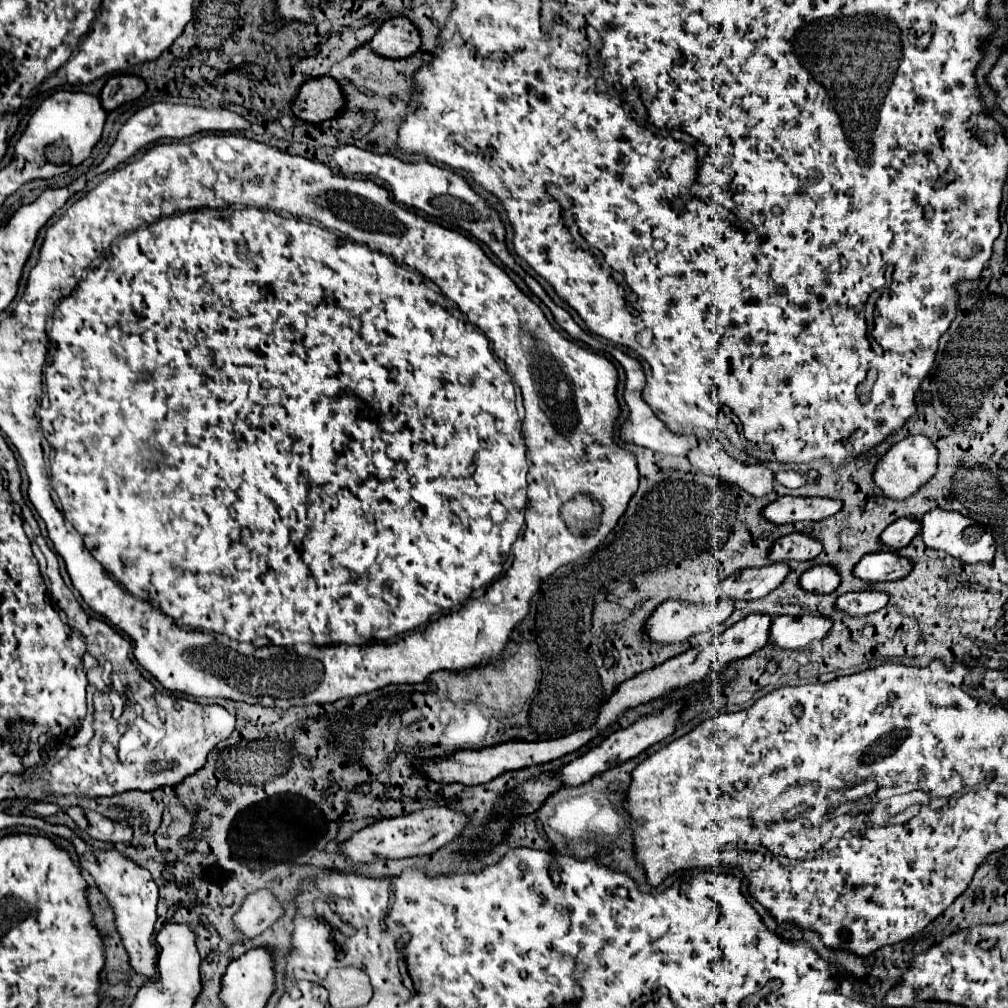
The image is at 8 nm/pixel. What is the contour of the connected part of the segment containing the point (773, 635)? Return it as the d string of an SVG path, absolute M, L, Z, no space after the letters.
M808 614L802 618L792 618L792 616L778 616L772 622L770 628L770 640L772 644L784 648L784 650L802 650L808 648L814 640L822 640L832 622L824 616L818 614Z

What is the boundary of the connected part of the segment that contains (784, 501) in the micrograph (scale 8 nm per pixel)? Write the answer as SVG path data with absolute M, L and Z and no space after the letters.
M782 496L764 506L762 516L772 524L792 524L802 520L824 520L840 510L838 500Z

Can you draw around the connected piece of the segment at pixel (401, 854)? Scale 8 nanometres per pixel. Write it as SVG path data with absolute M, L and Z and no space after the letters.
M432 806L418 812L412 812L408 816L396 816L388 820L380 820L360 832L356 832L350 840L340 844L340 852L350 858L352 864L356 862L376 862L380 858L406 858L406 856L424 856L432 854L444 844L454 842L464 828L468 826L470 816L464 816L464 812L456 812L454 808L444 806Z

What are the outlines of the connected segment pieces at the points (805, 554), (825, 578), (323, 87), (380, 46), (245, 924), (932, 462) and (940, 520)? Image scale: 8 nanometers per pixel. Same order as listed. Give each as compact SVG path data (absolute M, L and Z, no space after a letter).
M796 532L776 540L776 544L772 544L768 552L768 560L770 562L790 562L790 560L806 562L816 558L820 552L822 552L822 546L818 540Z
M814 566L800 576L800 588L812 594L830 594L840 584L840 576L832 566Z
M320 76L304 82L292 100L292 112L304 122L324 122L334 118L344 104L342 92L330 76Z
M388 18L368 44L378 56L406 58L420 48L420 34L408 18Z
M256 890L250 894L238 912L234 912L232 922L238 934L246 934L246 938L254 938L262 934L268 926L272 926L282 916L282 906L268 890Z
M906 436L904 440L896 442L878 462L874 470L874 482L882 488L888 498L904 500L912 496L912 492L920 490L938 470L938 448L932 444L928 436Z
M930 510L928 514L924 514L922 518L922 540L926 544L926 548L930 550L942 550L948 556L962 560L966 564L978 564L978 562L992 562L994 560L994 538L990 534L990 530L986 530L984 526L976 524L974 520L962 516L960 512L948 512L948 510Z

